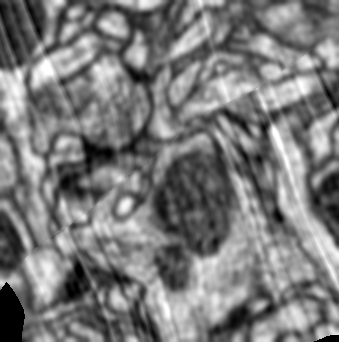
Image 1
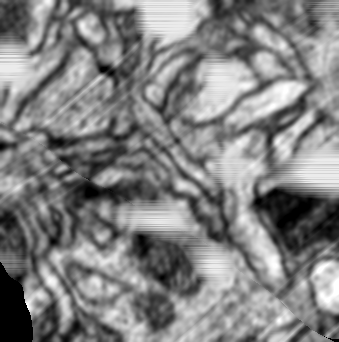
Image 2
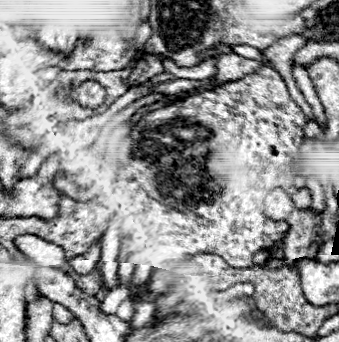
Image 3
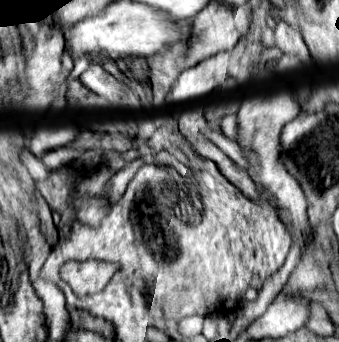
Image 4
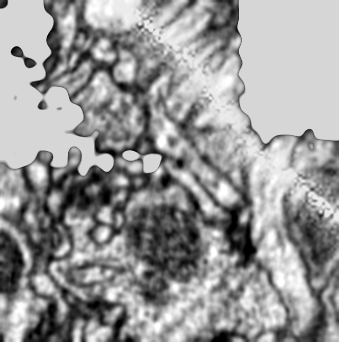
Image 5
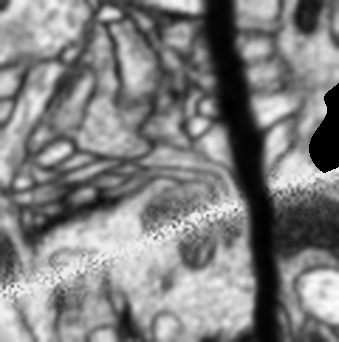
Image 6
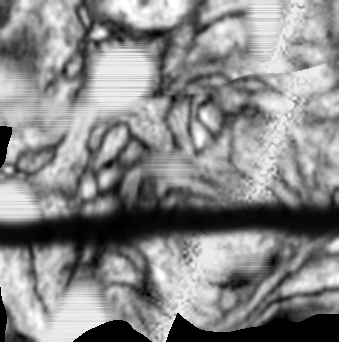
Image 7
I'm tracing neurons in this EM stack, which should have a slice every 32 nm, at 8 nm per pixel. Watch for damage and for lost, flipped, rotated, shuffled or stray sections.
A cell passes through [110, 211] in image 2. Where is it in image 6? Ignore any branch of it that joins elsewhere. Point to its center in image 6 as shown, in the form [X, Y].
[83, 196]

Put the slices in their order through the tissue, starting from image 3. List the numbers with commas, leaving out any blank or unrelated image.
3, 6, 7, 4, 2, 5, 1

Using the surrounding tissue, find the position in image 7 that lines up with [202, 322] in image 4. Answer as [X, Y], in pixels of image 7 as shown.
[217, 292]

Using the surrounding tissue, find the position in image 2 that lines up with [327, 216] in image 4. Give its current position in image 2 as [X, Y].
[303, 270]

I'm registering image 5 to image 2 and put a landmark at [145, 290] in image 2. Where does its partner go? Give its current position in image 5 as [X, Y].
[141, 271]

